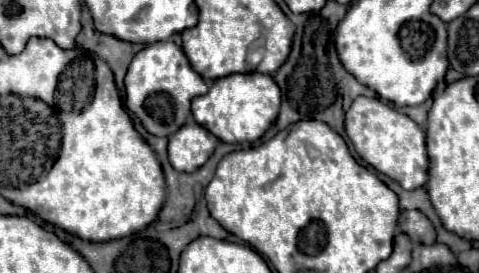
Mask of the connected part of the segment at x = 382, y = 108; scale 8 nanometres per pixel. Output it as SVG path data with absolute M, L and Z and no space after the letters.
M357 97L345 113L345 133L351 139L357 155L367 165L395 179L403 189L411 191L427 183L429 159L425 149L425 133L415 121L411 121L407 115L399 113L391 105L379 99Z

